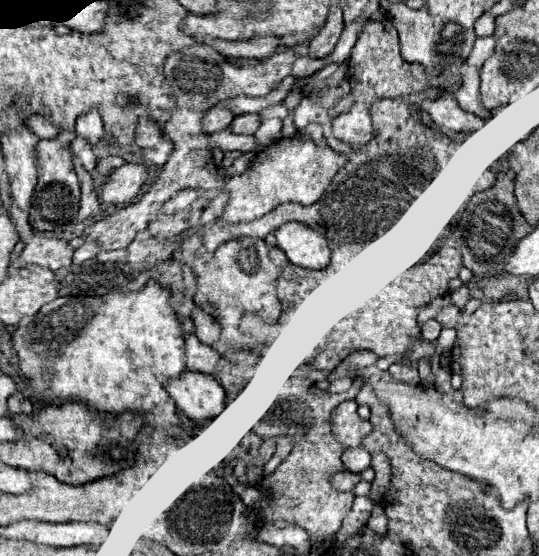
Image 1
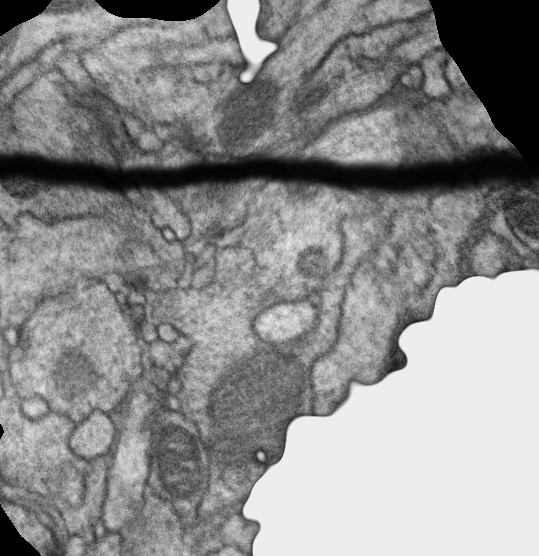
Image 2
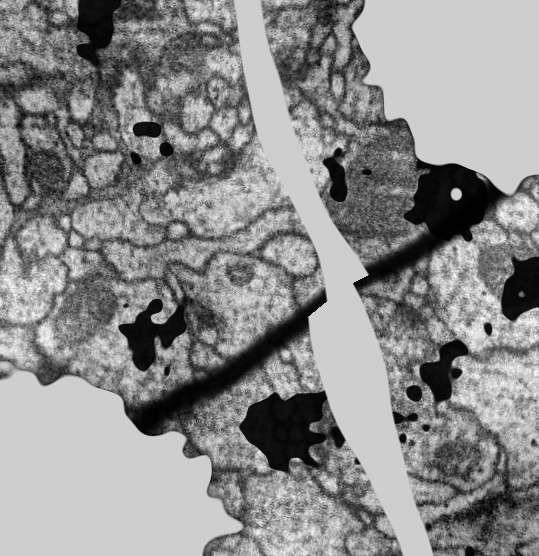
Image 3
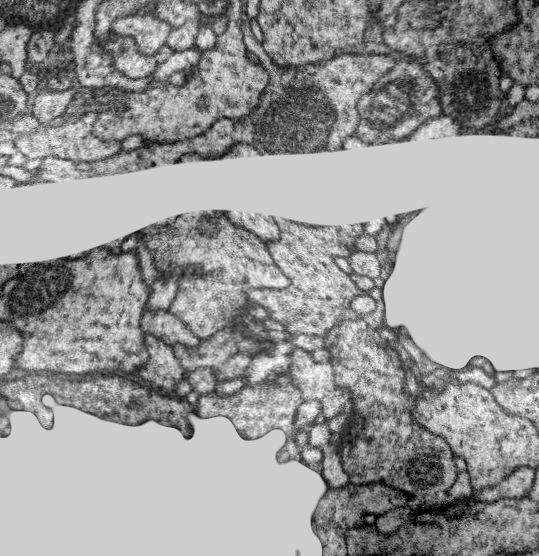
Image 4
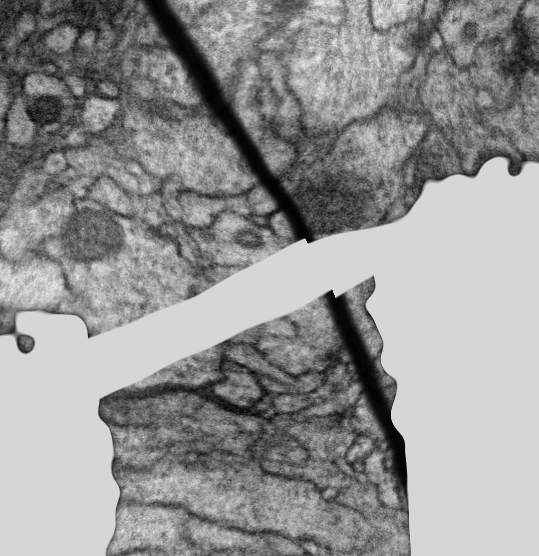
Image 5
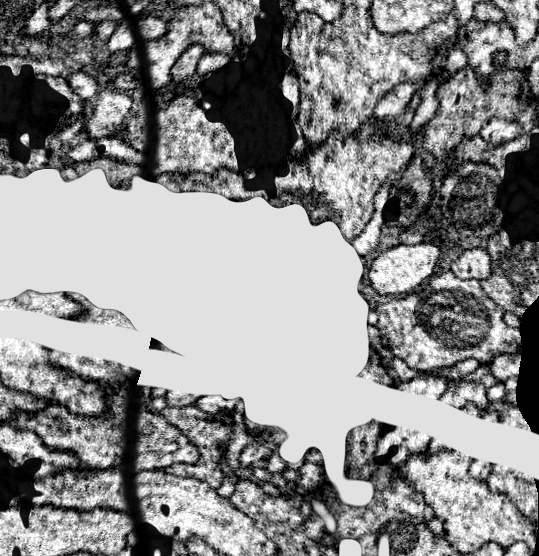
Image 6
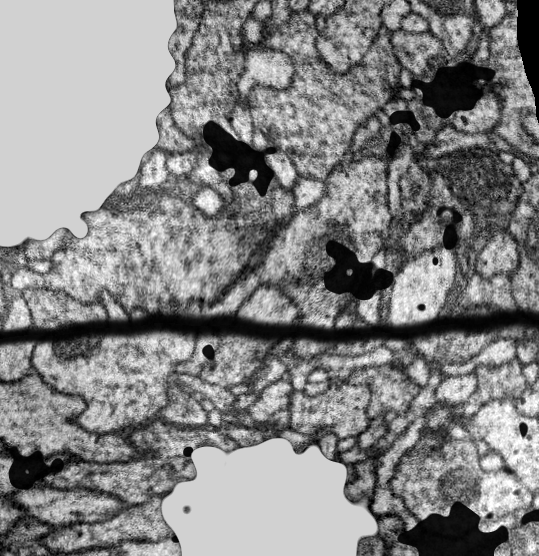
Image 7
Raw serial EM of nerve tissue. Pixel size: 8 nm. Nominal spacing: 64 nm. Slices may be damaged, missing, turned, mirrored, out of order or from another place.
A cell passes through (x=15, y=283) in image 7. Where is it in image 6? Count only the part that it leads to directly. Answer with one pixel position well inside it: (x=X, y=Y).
(x=88, y=150)

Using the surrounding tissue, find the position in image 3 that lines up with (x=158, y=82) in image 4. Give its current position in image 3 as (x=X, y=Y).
(x=196, y=170)

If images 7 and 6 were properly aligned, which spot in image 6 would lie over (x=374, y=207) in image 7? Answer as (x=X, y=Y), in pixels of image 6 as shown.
(x=357, y=206)

